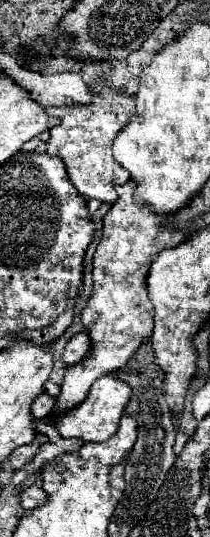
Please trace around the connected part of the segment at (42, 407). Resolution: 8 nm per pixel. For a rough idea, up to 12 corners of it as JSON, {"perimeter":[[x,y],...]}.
{"perimeter":[[43,393],[31,407],[33,419],[55,409],[55,397]]}

